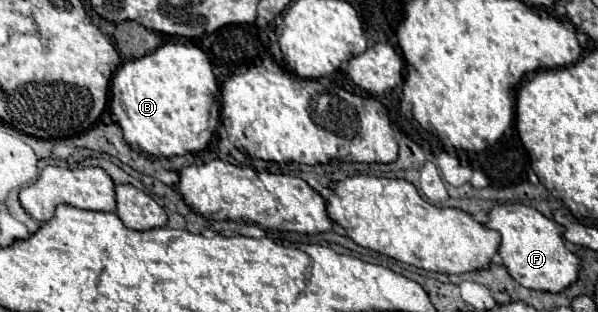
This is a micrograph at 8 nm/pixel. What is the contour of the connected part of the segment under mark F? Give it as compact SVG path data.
M500 204L490 210L490 220L486 228L500 232L502 242L498 254L504 260L510 276L530 290L544 290L544 292L562 292L572 282L576 282L580 272L580 258L570 252L564 244L564 228L540 214L536 208L524 204Z

